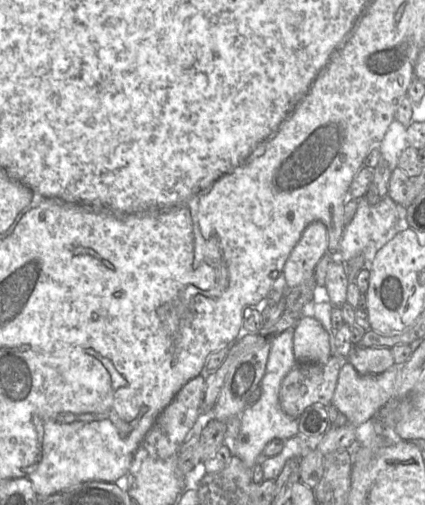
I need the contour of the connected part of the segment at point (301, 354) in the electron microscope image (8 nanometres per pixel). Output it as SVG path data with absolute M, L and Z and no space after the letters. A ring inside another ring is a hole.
M302 314L294 328L293 351L299 363L327 363L332 356L329 334L311 314Z

